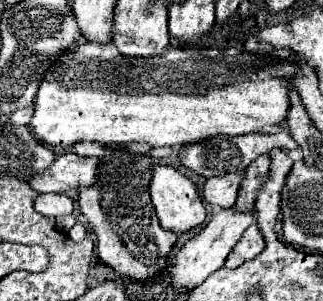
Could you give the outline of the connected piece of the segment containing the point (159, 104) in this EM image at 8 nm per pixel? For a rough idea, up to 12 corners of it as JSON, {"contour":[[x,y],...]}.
{"contour":[[64,51],[32,131],[184,147],[286,121],[296,61]]}

